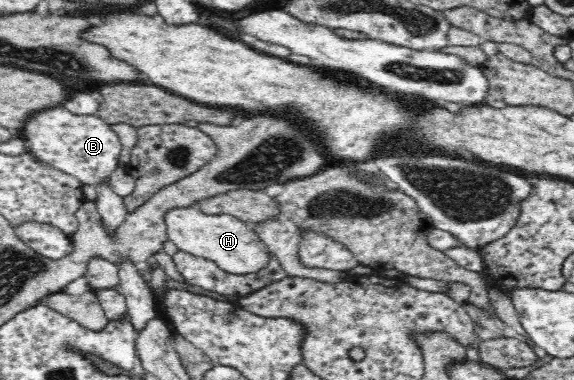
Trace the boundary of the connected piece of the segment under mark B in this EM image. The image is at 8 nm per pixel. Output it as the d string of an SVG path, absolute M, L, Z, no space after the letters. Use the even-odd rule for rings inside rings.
M63 105L36 111L18 135L25 141L30 155L90 186L109 182L122 152L118 133L100 116L74 114Z

